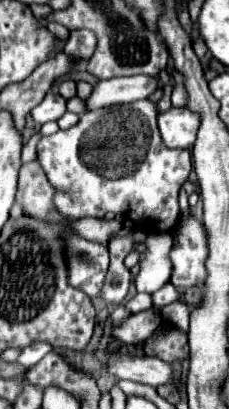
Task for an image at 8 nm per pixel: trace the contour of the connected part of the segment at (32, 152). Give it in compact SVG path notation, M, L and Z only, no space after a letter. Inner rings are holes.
M34 134L34 136L28 140L28 144L24 146L24 150L22 150L22 162L24 162L24 164L36 160L36 144L38 144L38 140L40 140L40 134Z

